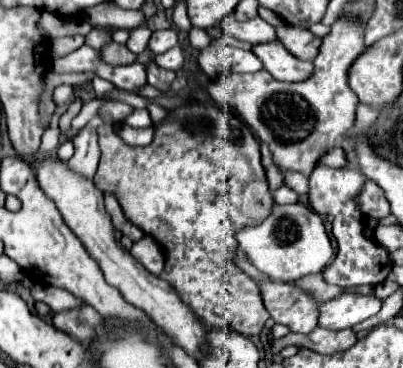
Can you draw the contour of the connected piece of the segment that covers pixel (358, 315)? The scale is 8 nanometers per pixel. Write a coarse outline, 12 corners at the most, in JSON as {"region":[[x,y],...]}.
{"region":[[341,293],[321,303],[319,325],[339,331],[381,309],[381,299]]}

